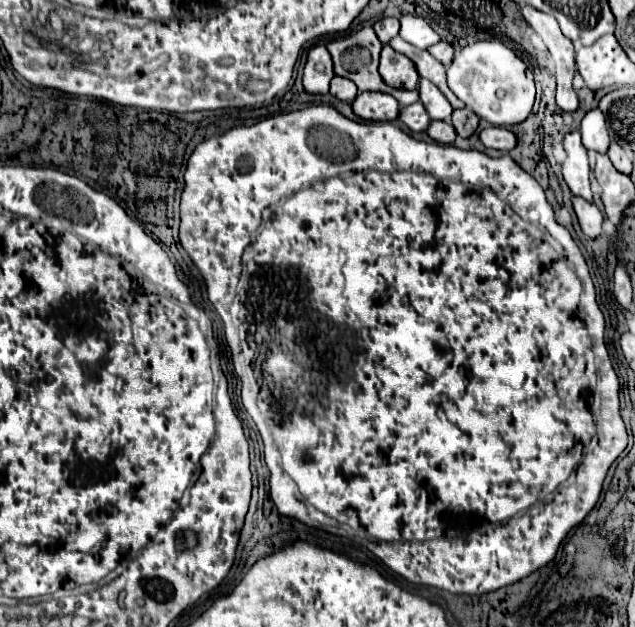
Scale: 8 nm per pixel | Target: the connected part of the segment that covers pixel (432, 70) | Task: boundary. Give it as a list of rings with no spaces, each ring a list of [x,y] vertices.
[[[399,36],[393,38],[393,40],[389,42],[389,46],[395,48],[399,54],[407,56],[407,58],[415,64],[419,76],[431,80],[431,82],[445,94],[445,98],[451,102],[453,108],[463,108],[463,106],[465,106],[465,104],[447,88],[447,82],[445,82],[445,68],[443,68],[427,50],[419,50],[419,48],[407,44],[405,40],[401,40]]]

